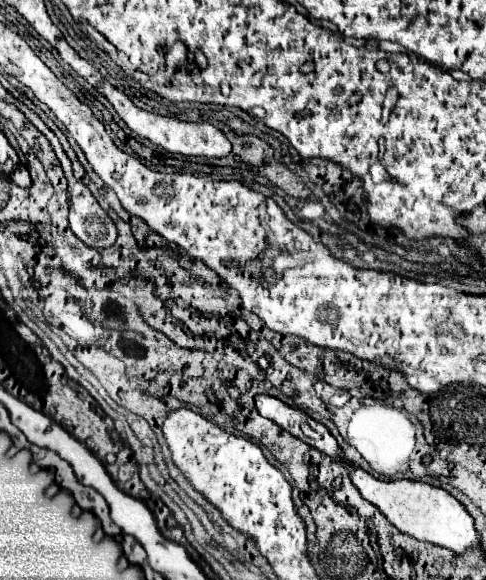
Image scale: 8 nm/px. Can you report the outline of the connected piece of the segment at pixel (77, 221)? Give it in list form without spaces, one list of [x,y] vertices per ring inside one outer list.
[[[56,143],[56,147],[52,147],[62,169],[64,175],[68,179],[68,223],[70,229],[88,245],[94,249],[106,249],[110,245],[114,245],[118,233],[116,233],[116,225],[110,221],[108,213],[98,205],[98,201],[94,199],[94,195],[80,183],[76,181],[76,177],[72,175],[72,165],[66,157],[66,153],[62,151],[60,143]]]

